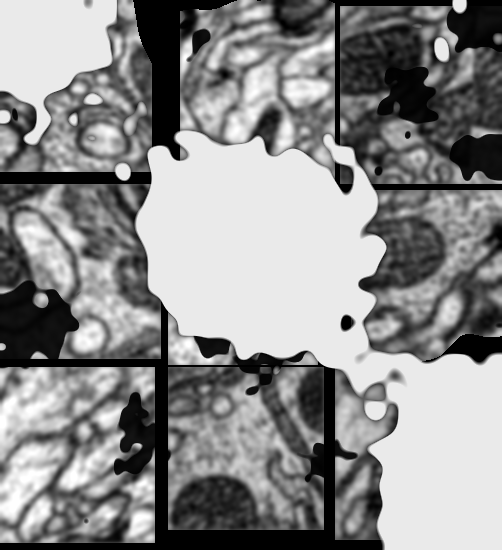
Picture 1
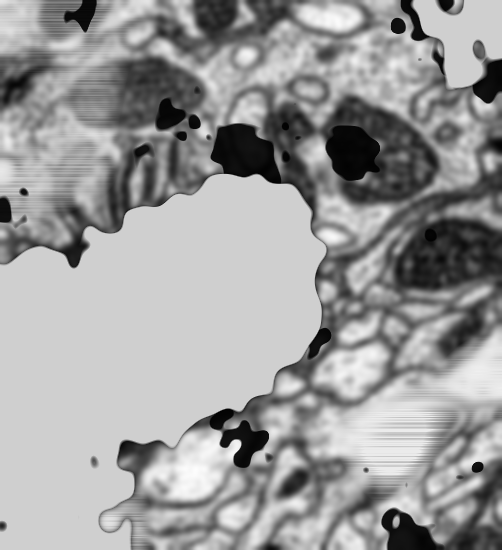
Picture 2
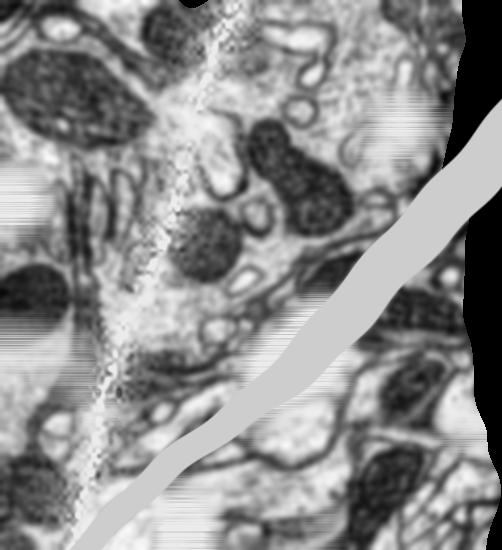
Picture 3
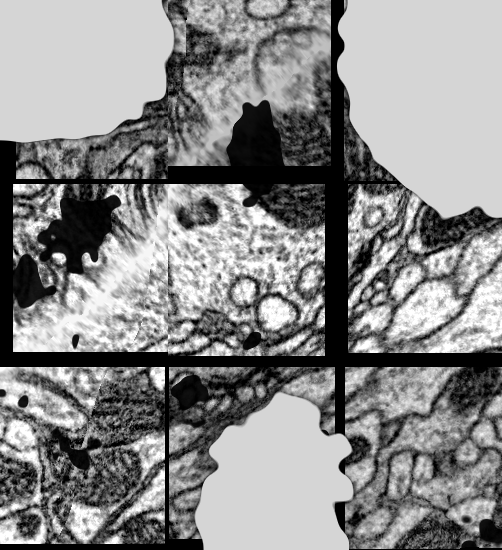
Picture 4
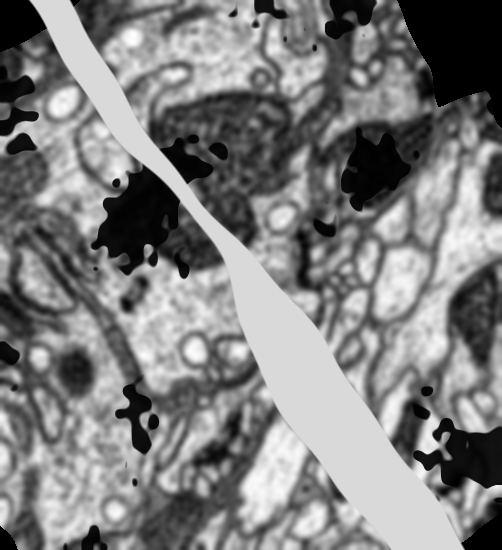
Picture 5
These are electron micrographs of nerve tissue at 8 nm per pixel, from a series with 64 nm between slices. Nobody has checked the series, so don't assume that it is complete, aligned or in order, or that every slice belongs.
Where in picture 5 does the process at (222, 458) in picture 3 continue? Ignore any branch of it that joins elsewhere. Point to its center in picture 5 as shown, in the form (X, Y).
(349, 353)

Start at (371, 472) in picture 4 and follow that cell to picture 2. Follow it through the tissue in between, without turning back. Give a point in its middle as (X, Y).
(294, 489)

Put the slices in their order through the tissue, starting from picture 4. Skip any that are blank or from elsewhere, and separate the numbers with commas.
4, 5, 1, 2, 3

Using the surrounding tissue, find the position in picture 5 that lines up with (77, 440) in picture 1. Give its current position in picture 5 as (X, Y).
(367, 334)

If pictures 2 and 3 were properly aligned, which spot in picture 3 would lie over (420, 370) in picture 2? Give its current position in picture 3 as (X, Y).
(381, 413)

